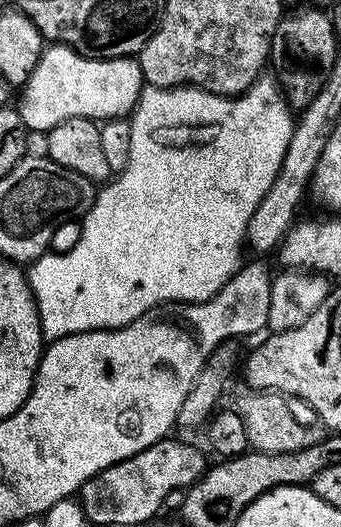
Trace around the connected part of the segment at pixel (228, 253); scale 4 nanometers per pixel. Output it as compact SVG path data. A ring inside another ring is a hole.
M268 79L256 80L241 96L219 96L195 86L182 88L145 86L142 88L136 106L130 113L130 158L124 169L97 191L94 206L82 217L78 246L74 246L74 250L69 252L49 250L32 261L27 269L28 284L32 287L32 293L36 299L40 325L49 341L79 332L95 332L97 328L124 328L142 314L149 312L151 308L158 308L161 304L173 302L202 304L214 294L218 294L218 290L222 290L225 282L242 265L240 247L245 247L248 223L250 218L254 218L254 212L258 210L258 204L262 202L262 198L266 198L266 192L270 190L282 166L282 158L286 158L286 150L290 146L292 137L293 109L279 83L275 79Z

